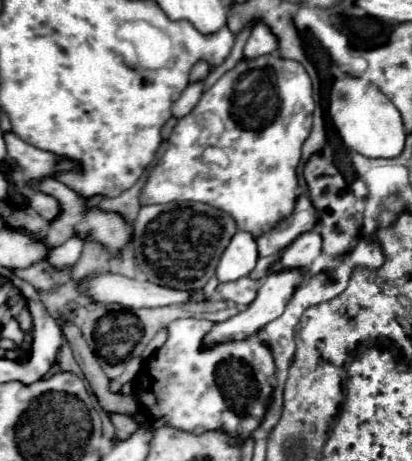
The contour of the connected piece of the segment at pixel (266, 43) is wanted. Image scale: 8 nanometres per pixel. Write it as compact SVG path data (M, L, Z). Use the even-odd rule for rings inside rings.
M259 23L253 31L251 37L245 45L243 57L245 59L255 59L261 55L269 55L279 47L279 39L275 39L275 35L271 35L271 29L265 23Z

